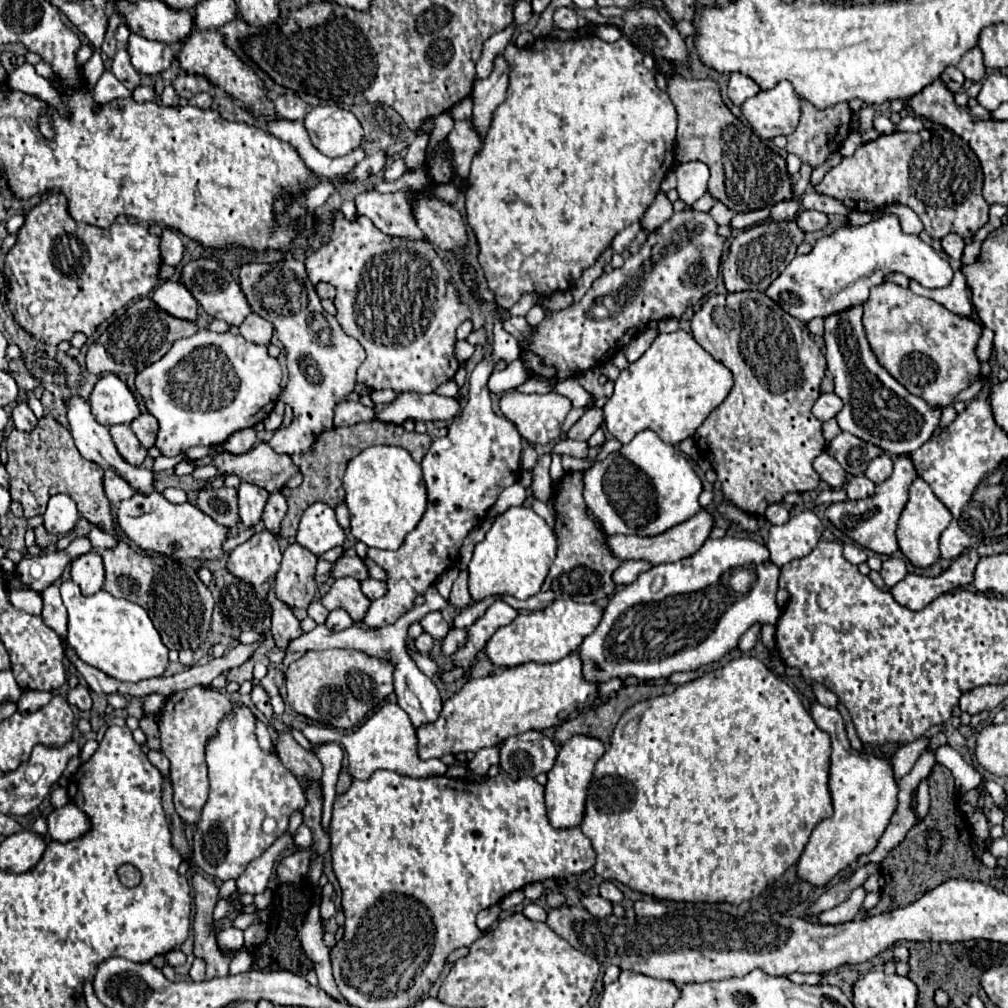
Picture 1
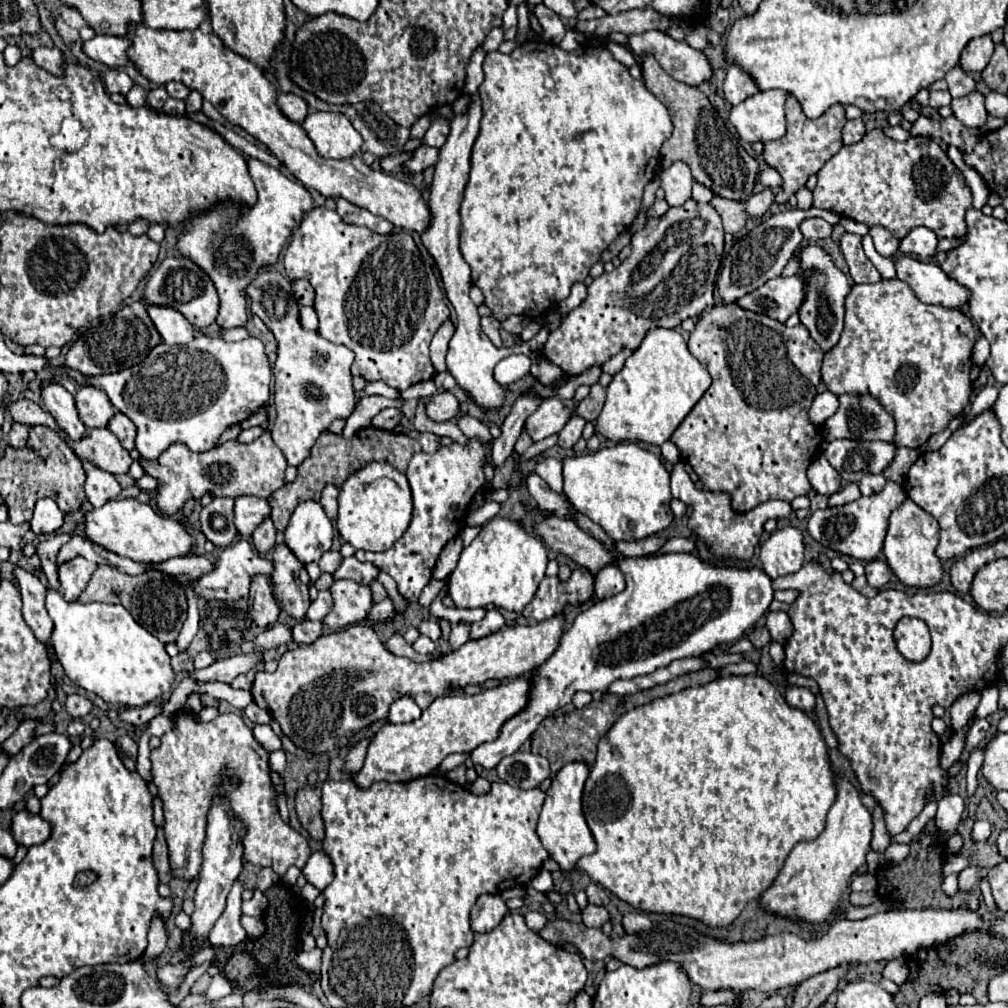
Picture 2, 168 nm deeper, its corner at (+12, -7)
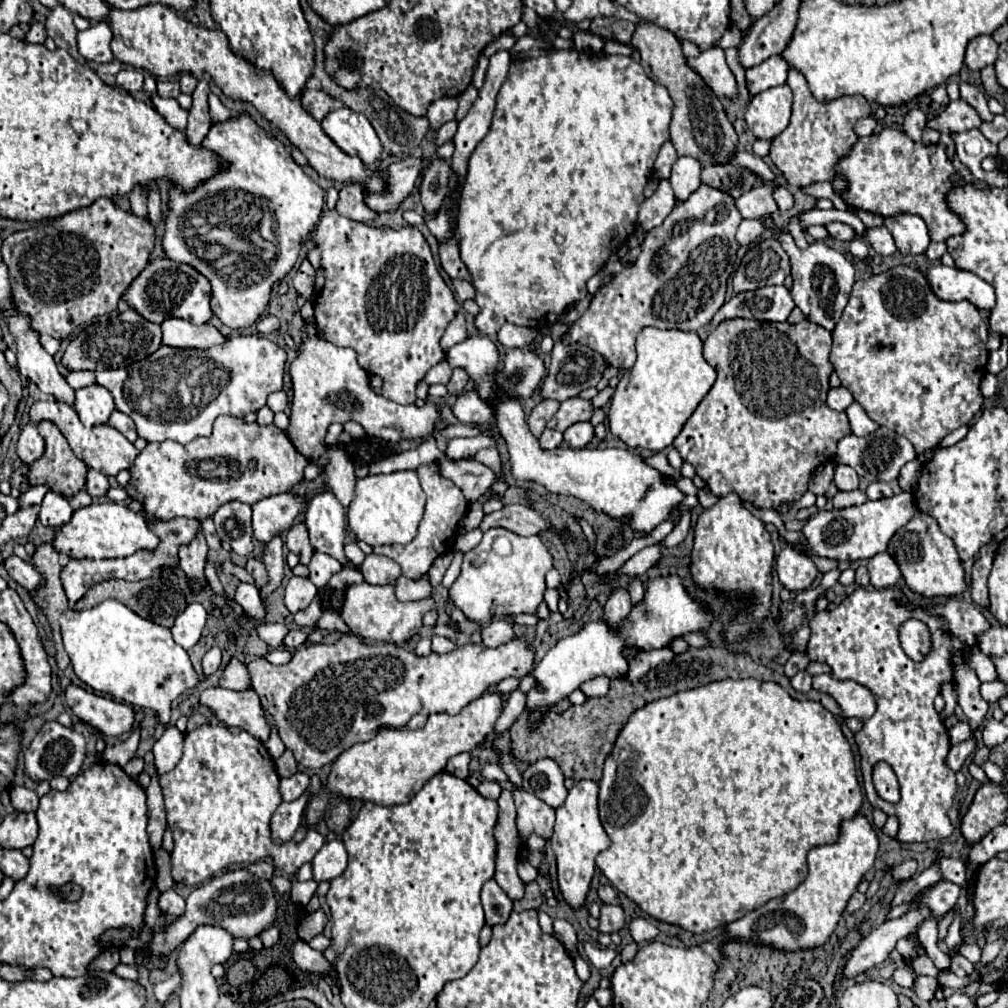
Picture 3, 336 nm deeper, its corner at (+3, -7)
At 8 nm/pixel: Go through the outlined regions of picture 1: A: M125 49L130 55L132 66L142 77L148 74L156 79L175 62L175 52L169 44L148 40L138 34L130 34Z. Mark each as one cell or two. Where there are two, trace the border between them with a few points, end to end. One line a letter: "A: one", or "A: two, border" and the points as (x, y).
A: one

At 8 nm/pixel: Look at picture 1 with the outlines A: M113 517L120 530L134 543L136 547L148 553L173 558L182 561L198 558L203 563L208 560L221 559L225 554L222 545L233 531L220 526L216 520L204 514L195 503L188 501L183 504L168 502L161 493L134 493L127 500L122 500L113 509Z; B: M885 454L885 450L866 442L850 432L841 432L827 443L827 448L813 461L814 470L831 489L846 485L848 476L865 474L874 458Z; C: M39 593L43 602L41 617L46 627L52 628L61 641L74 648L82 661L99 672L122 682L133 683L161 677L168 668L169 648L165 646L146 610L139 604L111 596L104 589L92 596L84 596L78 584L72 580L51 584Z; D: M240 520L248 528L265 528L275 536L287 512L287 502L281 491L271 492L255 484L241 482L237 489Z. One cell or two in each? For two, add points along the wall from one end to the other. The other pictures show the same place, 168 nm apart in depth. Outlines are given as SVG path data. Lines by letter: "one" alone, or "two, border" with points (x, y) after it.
A: one
B: two, border (825, 451), (839, 463), (848, 475)
C: two, border (59, 584), (59, 594), (67, 615), (65, 642)
D: two, border (270, 493), (263, 507), (261, 525)

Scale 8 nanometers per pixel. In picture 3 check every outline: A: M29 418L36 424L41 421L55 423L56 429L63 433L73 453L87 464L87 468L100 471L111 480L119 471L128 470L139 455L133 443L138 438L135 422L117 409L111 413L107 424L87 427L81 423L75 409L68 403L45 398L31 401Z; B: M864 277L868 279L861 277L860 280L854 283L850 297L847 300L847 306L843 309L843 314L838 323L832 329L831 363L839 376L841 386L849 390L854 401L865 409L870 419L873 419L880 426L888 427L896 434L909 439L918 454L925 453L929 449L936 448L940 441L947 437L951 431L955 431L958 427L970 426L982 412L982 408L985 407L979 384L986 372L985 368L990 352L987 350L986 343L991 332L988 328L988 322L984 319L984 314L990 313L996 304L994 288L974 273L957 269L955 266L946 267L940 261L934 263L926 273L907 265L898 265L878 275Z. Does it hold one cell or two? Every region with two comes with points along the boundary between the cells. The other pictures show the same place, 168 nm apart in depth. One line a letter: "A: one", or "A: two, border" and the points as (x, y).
A: two, border (107, 424), (122, 432), (132, 442)
B: two, border (925, 273), (932, 292), (938, 298), (949, 301), (966, 299), (983, 314)

